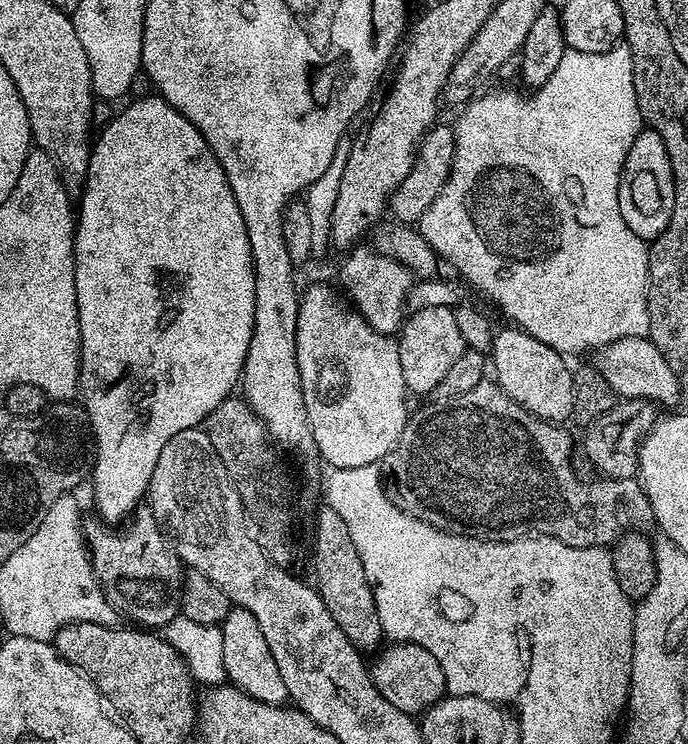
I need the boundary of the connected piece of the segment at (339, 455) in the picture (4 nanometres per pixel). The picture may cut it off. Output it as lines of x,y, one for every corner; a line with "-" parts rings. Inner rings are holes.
316,284
305,292
303,289
300,296
297,364
306,410
309,411
310,430
314,432
320,458
325,465
332,468
379,465
398,442
410,415
410,393
402,378
400,345
391,335
374,330
374,326
370,326
370,322
345,303
341,293
337,292
328,284

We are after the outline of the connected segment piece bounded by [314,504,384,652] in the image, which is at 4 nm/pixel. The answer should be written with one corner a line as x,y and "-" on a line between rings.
327,504
321,505
321,510
316,516
314,566
317,592
323,598
327,610
333,615
334,622
337,622
339,628
356,648
362,652
375,651
381,645
384,635
373,590
369,579
366,578
362,558
359,557
358,548
354,544
350,530
346,527
346,522

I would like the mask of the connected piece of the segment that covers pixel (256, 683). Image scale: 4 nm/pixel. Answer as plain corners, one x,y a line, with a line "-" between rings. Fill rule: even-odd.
236,606
228,613
222,625
222,656
225,677
235,687
258,702
284,704
288,700
286,682
282,682
278,662
274,662
274,654
270,646
266,646
266,637
262,634
262,626
258,626
258,618
254,618
250,610

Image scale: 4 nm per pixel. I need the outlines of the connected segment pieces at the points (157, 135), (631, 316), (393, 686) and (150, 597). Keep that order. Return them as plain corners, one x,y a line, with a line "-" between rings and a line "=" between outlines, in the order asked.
151,94
144,96
141,100
136,100
133,104
128,104
104,129
99,129
92,145
92,161
88,164
88,177
84,180
84,187
79,193
78,215
76,221
76,265
74,266
74,286
76,287
76,301
78,302
78,322
80,323
80,379
78,381
78,392
82,397
84,408
88,412
88,417
92,423
92,439
96,442
96,461
92,467
90,484
93,484
92,492
96,495
96,508
101,517
108,522
124,522
129,519
141,507
140,499
148,496
148,487
154,474
154,466
158,466
158,454
162,454
162,446
174,438
182,430
199,428
207,421
208,415
219,406
223,400
228,399
237,391
244,375
244,363
246,354
250,350
250,338
254,330
254,266
252,265
252,251
250,250
250,238
246,234
246,222
242,222
242,210
238,210
238,202
234,202
234,190
230,190
230,182
214,154
214,150
202,138
199,130
185,118
181,112
174,110
170,102
166,102
163,96
=
621,42
615,48
594,54
565,51
562,62
558,62
558,70
554,70
554,74
550,74
545,84
528,95
532,96
523,100
516,92
488,92
485,96
477,95
463,109
465,112
461,114
460,121
455,121
454,124
456,145
452,169
438,198
434,198
430,210
422,214
418,222
418,231
443,259
445,256
465,276
460,275
472,288
474,286
482,295
489,296
512,319
509,321
515,327
524,329
540,342
544,342
546,346
560,353
584,352
587,348
595,350
601,348
603,344
631,336
647,337
650,330
649,245
642,238
638,238
634,230
626,226
618,210
618,182
622,174
622,166
626,162
626,154
630,146
634,146
634,138
638,138
638,134
642,131
640,107
634,94
634,70
630,50
627,44
=
392,642
381,647
375,653
376,661
371,661
372,681
378,691
388,702
398,706
398,710
409,714
422,714
430,706
434,706
446,695
446,678
442,674
442,666
426,650
417,644
=
148,510
137,511
123,526
95,519
84,524
84,535
105,596
129,621
148,630
163,629
181,611
186,565
160,521

